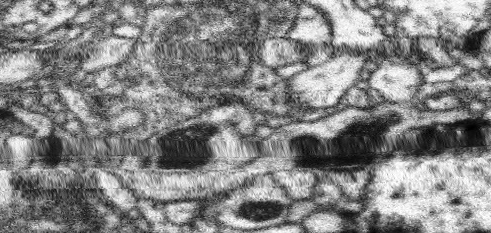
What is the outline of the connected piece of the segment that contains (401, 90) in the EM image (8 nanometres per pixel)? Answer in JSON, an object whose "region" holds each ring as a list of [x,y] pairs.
{"region":[[[391,54],[378,60],[378,67],[370,74],[367,82],[370,88],[380,92],[386,102],[411,104],[423,83],[423,74],[419,66]]]}

